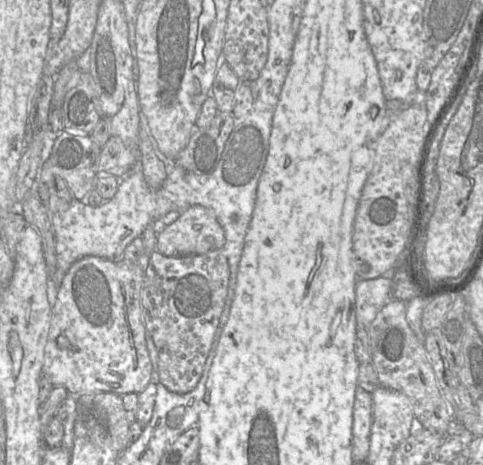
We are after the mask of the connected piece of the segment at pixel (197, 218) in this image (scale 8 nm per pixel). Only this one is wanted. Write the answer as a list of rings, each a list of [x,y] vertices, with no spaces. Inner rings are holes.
[[[192,205],[158,234],[156,249],[165,256],[201,255],[224,244],[225,233],[213,211]]]

